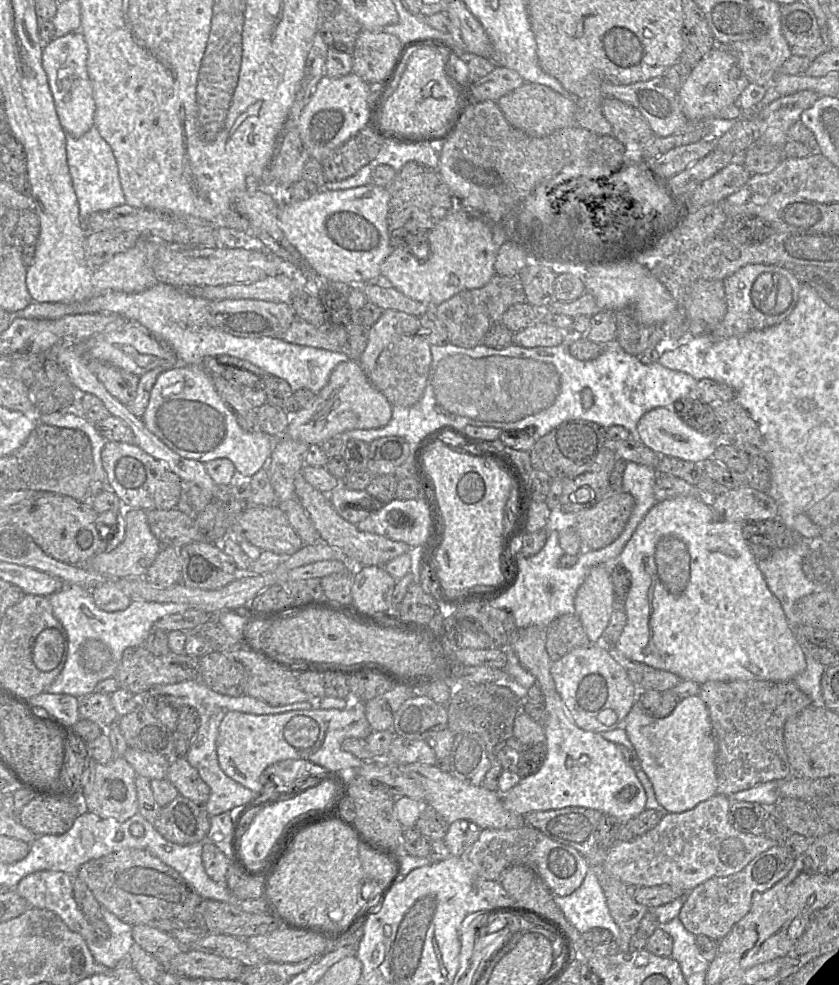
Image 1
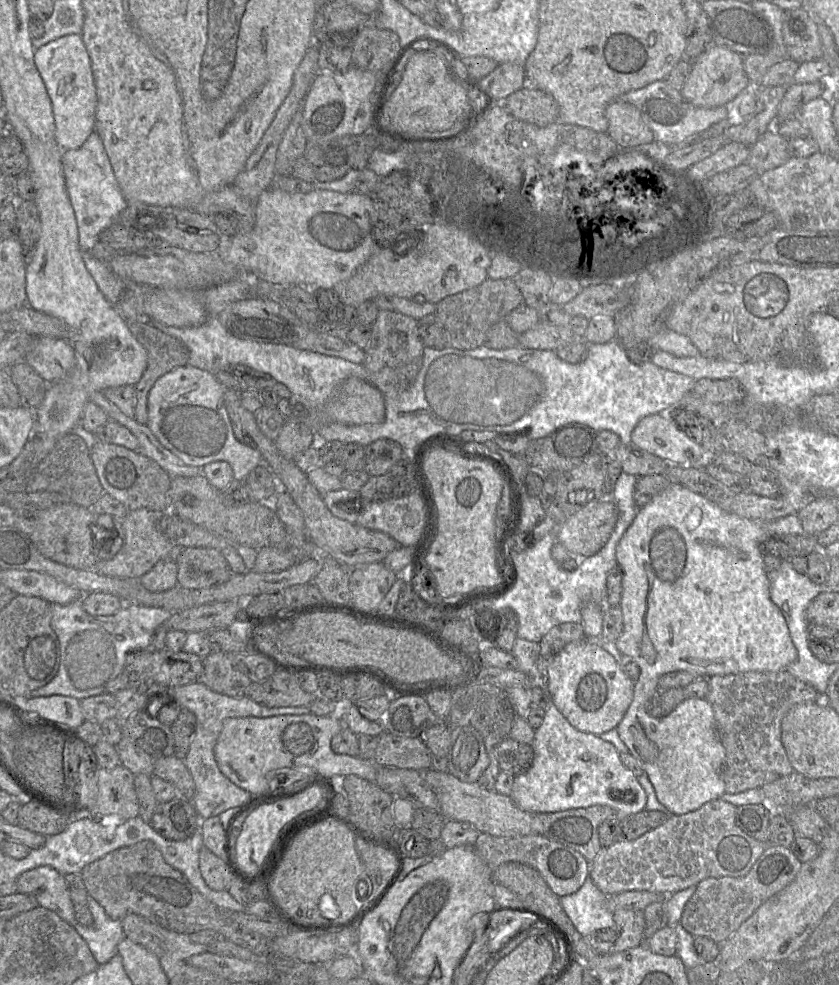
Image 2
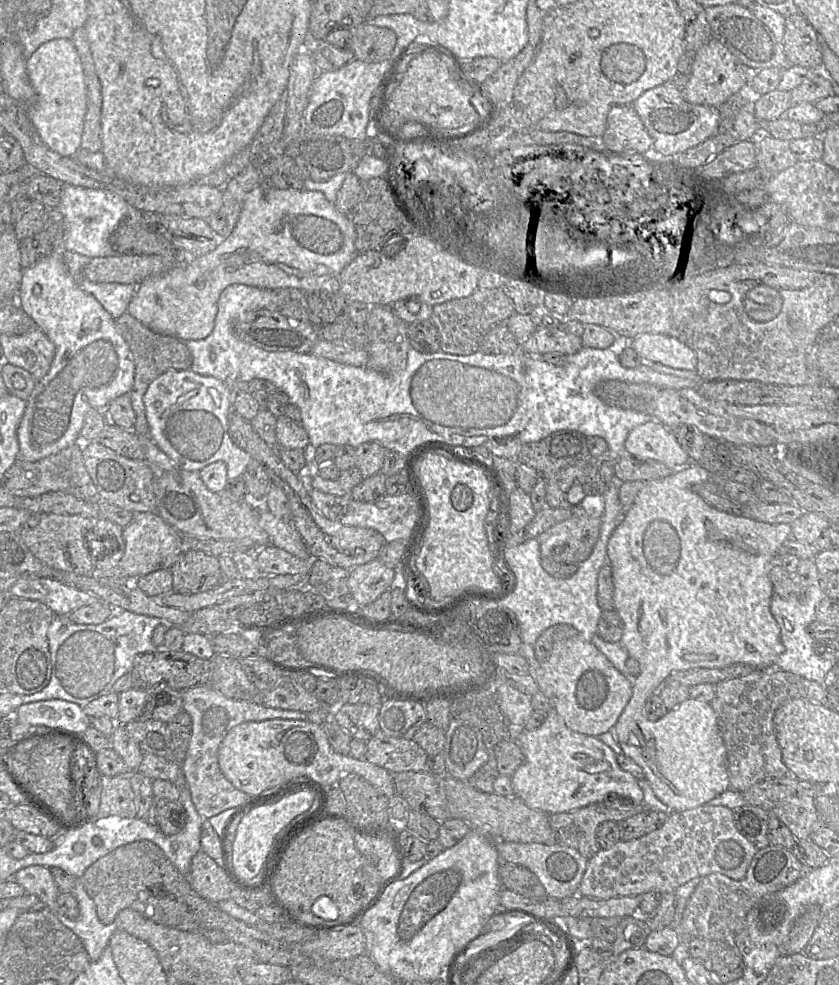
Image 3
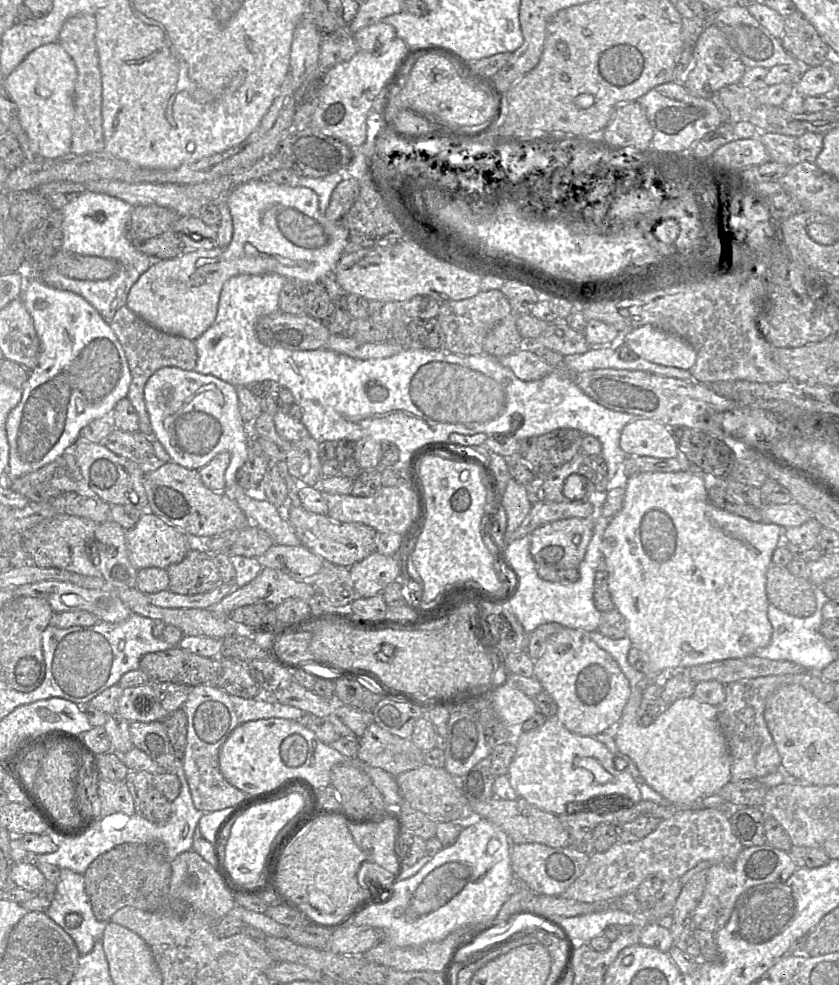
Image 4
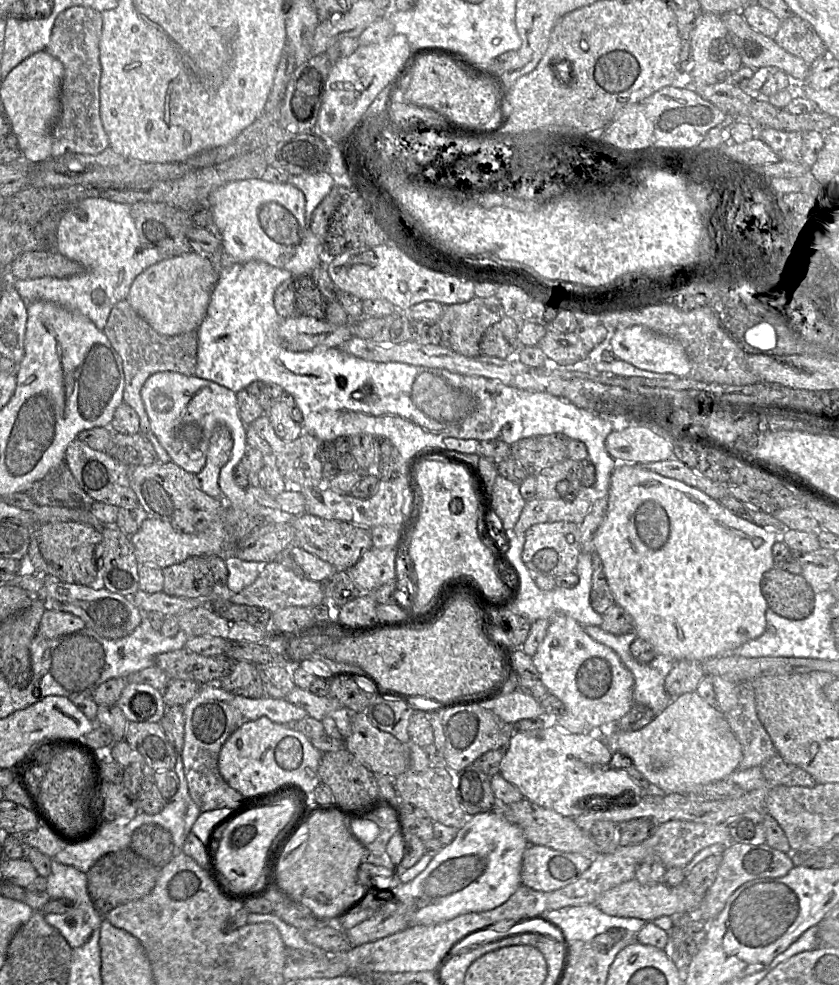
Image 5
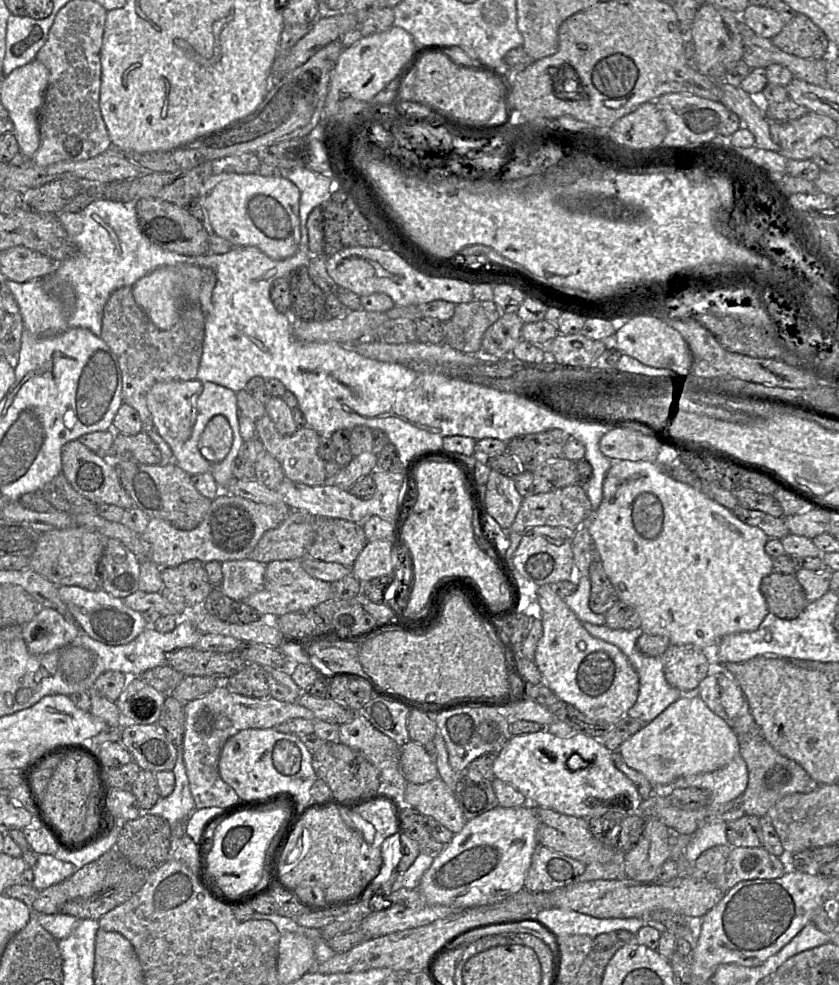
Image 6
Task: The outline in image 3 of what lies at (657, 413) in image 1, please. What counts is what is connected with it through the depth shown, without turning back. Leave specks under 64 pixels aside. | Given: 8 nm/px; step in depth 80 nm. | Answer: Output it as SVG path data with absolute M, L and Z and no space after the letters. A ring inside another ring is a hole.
M657 420L632 429L625 440L625 449L635 456L663 462L674 470L689 465L691 461L673 430Z

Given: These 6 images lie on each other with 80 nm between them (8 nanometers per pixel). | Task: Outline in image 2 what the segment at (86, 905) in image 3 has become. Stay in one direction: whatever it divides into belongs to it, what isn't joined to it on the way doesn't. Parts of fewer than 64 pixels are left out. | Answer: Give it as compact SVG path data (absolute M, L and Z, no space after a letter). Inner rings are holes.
M88 895L87 907L93 916L93 924L73 927L85 940L99 965L107 963L118 953L118 945L125 938L121 921L111 919L103 907Z

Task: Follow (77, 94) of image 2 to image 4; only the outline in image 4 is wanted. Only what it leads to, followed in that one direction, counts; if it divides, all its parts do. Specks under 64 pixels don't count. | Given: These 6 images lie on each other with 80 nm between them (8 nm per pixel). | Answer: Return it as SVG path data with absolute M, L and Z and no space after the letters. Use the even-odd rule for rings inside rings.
M58 42L31 51L4 78L2 89L16 105L20 124L30 142L36 145L36 154L41 158L55 159L70 153L76 80L75 63Z

